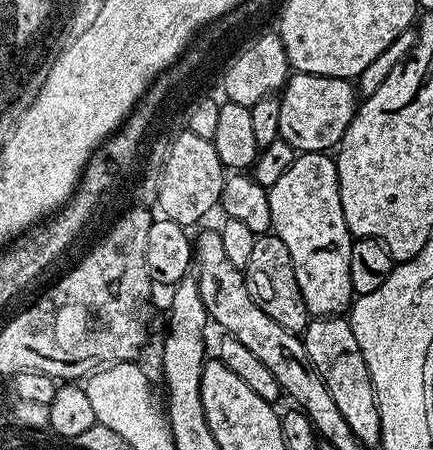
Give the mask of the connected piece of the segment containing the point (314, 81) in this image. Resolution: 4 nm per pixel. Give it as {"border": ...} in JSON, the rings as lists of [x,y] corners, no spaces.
{"border":[[[314,73],[289,74],[288,81],[279,92],[278,98],[280,138],[286,140],[297,153],[331,152],[346,133],[358,106],[357,88],[349,80],[322,77]]]}

